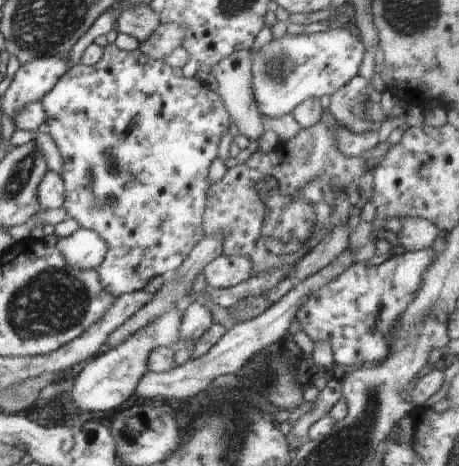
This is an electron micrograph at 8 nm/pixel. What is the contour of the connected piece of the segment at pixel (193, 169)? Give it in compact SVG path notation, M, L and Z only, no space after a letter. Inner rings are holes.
M113 43L103 47L103 58L97 64L84 66L77 63L69 68L49 90L49 94L43 96L41 102L45 108L45 123L49 126L48 134L53 138L63 158L60 176L65 186L65 202L62 208L67 210L69 218L77 220L81 229L93 230L101 234L101 238L105 238L107 242L107 256L98 269L99 280L104 290L119 297L144 289L149 281L157 276L167 276L177 271L191 250L204 238L203 216L208 200L207 192L211 186L208 176L212 171L212 162L218 158L220 139L231 126L223 100L215 92L210 92L210 86L198 78L178 78L165 61L152 60L139 50L121 50Z

